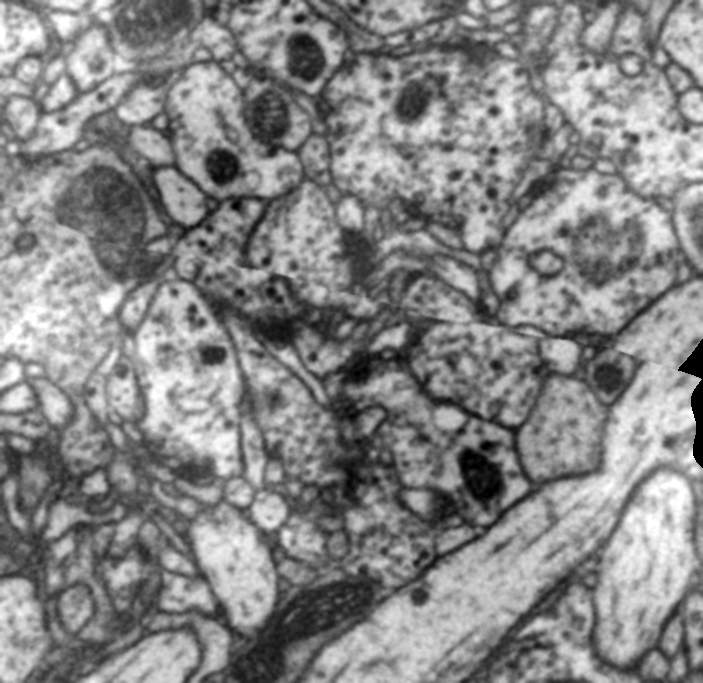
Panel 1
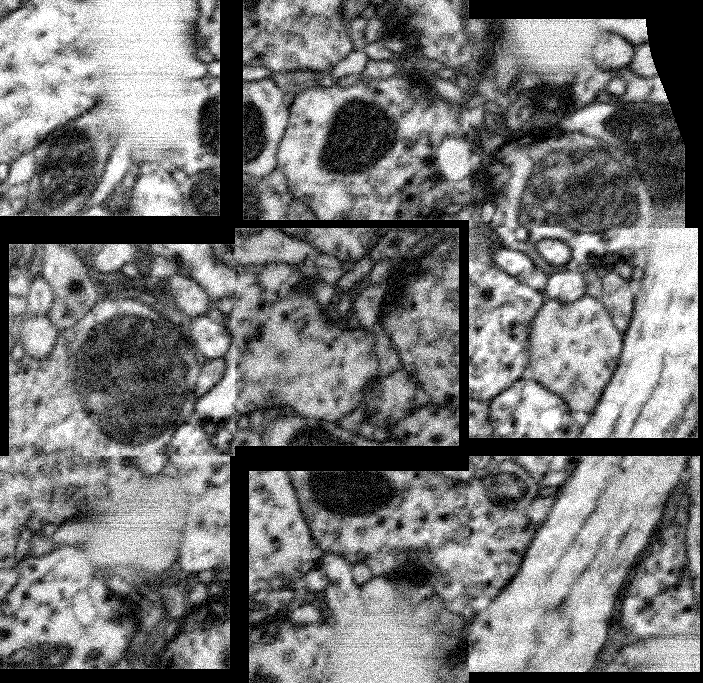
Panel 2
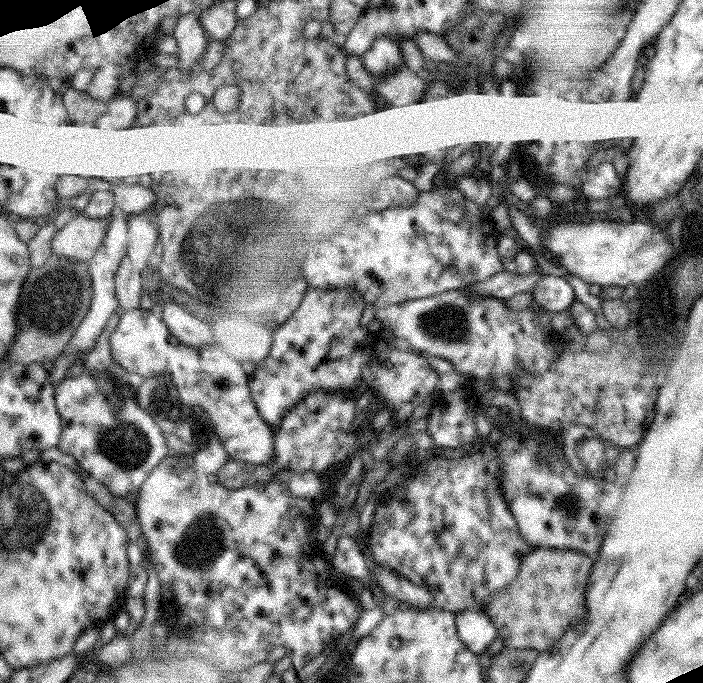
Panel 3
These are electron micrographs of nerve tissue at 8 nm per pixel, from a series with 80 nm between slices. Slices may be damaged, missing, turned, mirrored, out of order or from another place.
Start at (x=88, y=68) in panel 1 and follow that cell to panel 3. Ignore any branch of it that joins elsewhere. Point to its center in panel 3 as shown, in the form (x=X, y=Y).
(x=78, y=241)

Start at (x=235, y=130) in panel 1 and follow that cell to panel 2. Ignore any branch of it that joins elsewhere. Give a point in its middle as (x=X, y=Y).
(x=158, y=198)

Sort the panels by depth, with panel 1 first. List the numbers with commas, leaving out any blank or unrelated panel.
1, 3, 2

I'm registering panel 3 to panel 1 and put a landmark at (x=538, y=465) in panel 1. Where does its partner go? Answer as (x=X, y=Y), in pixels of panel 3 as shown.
(x=578, y=564)

